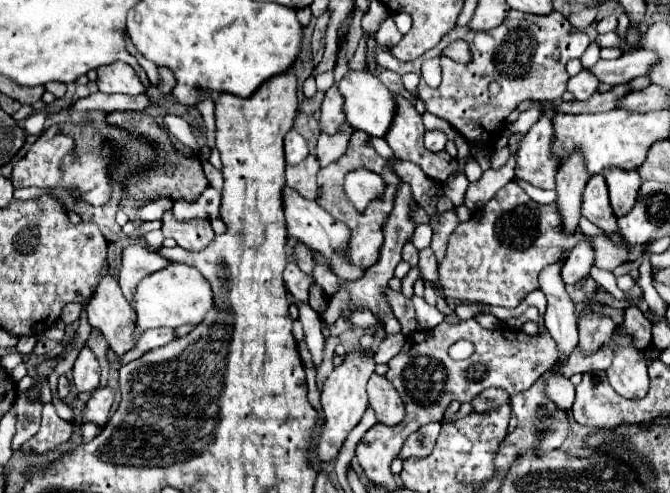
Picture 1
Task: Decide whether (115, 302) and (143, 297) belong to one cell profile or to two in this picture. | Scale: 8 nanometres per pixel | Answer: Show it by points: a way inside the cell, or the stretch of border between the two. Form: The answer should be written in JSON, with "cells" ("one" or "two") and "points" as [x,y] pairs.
{"cells":"two","points":[[131,301],[131,304],[137,316],[138,333]]}

